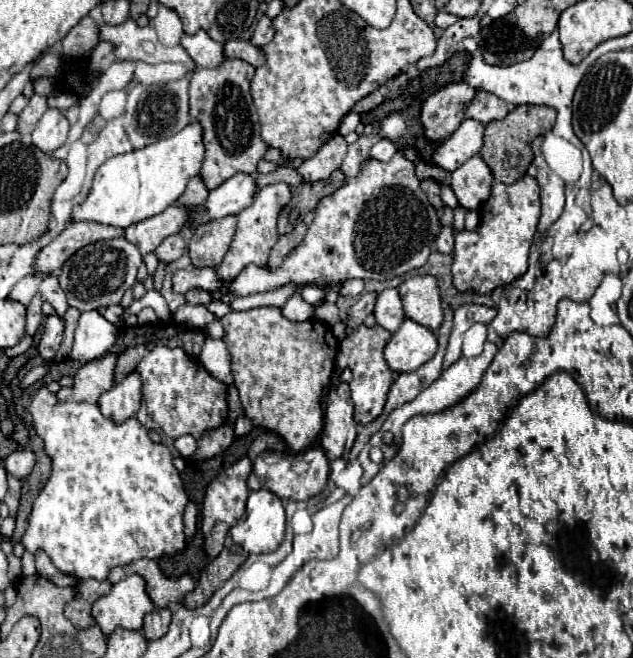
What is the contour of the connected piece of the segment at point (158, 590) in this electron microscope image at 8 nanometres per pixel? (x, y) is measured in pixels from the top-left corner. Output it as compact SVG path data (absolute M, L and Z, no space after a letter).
M147 558L135 560L117 570L123 574L139 574L145 580L145 590L147 590L151 602L157 608L165 608L171 602L181 602L185 598L185 594L189 594L195 588L191 576L181 576L177 580L169 580L161 574L157 562L147 560Z

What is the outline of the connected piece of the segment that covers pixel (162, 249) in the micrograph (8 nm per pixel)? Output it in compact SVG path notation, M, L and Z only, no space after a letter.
M173 234L173 236L167 236L167 238L159 244L159 248L155 250L155 256L157 256L159 260L163 260L163 262L169 264L169 262L181 258L183 250L185 250L185 240L183 240L183 236L181 236L181 234Z

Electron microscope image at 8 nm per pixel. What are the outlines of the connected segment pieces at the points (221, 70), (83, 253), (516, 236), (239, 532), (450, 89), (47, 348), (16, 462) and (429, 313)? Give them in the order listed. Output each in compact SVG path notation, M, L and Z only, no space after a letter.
M223 60L217 68L197 68L191 74L189 114L203 126L205 160L199 176L207 190L221 186L239 172L255 174L259 160L267 152L267 144L259 136L259 120L249 94L249 78L253 74L255 68L243 60Z
M123 236L113 240L101 240L95 244L89 244L81 250L77 250L61 268L59 284L61 290L67 294L69 306L77 308L79 312L87 310L99 310L113 304L119 304L123 294L133 288L137 282L137 270L141 266L141 254L139 248L131 242L127 242Z
M523 176L513 184L495 182L491 188L489 200L477 212L479 212L479 226L471 232L463 230L455 236L455 256L453 256L453 266L451 266L453 286L459 292L491 294L495 288L507 286L527 272L529 248L533 244L533 236L537 232L537 222L539 222L539 186L537 186L537 180L531 176Z
M269 490L249 492L247 520L235 524L229 534L247 554L275 552L285 536L285 510L281 498Z
M465 82L447 84L445 88L431 94L421 106L421 124L423 134L431 142L443 142L449 138L463 120L465 102L473 100L475 88L469 88Z
M49 316L47 322L45 322L41 342L37 346L43 360L47 360L47 362L53 360L53 356L59 350L59 344L61 344L61 330L63 330L61 328L61 318L59 316Z
M17 450L17 452L13 452L11 456L7 456L7 458L3 460L5 470L7 470L11 476L19 478L19 480L31 474L33 464L35 464L35 456L33 456L33 452L29 452L29 450Z
M411 276L399 288L405 318L437 330L443 322L443 308L439 298L437 280L433 276Z

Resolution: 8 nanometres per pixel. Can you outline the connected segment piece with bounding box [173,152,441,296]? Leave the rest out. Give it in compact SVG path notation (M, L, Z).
M401 152L389 162L369 158L355 178L319 202L315 220L303 242L285 258L281 268L265 270L251 264L229 284L217 280L215 268L187 268L173 274L173 292L185 294L193 288L207 292L221 288L237 296L247 296L279 288L287 282L333 284L345 278L389 280L421 268L433 250L439 230L439 216L419 186L415 164Z

